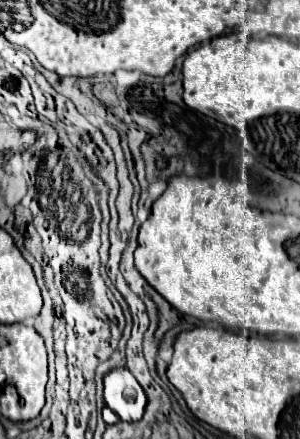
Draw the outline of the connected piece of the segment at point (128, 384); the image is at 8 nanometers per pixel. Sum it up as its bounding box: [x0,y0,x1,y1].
[105,367,147,421]

